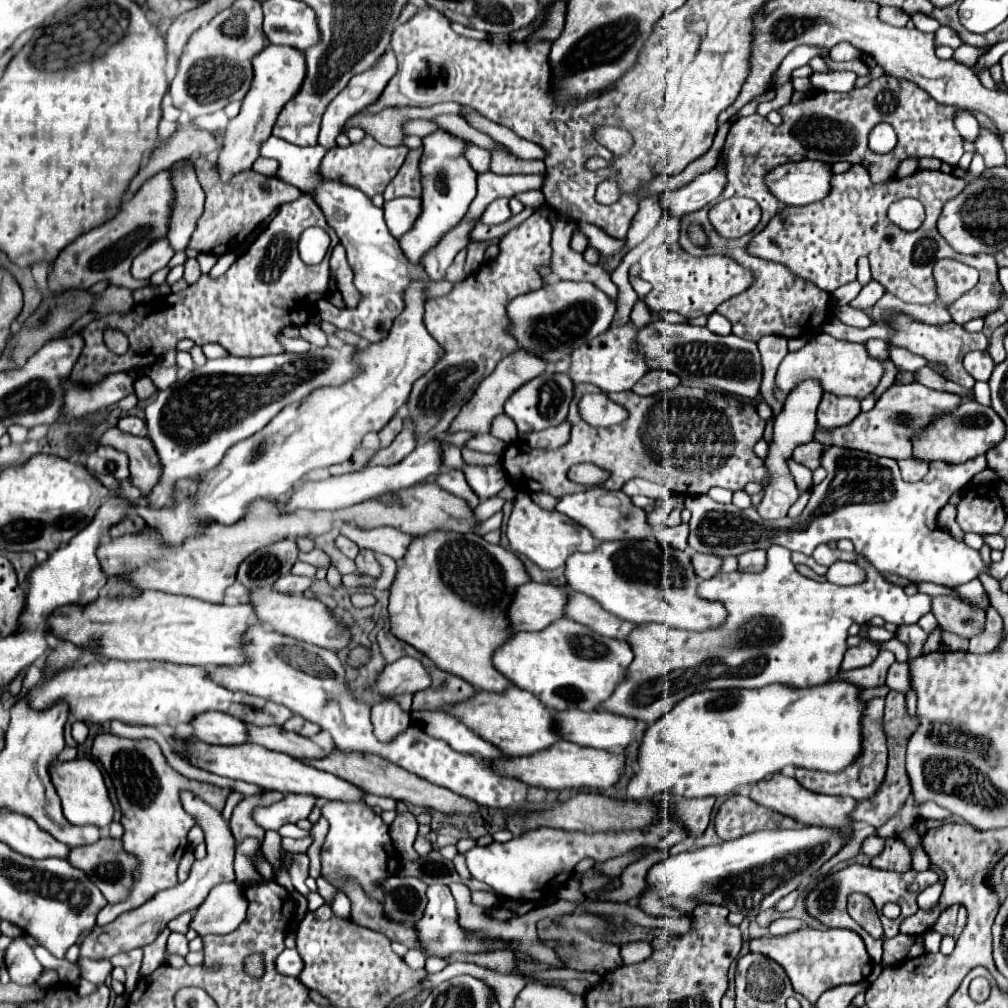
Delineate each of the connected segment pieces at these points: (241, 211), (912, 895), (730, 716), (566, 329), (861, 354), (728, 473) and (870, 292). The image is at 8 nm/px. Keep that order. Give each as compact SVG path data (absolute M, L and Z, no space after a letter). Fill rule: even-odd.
M200 156L200 168L196 170L196 174L206 192L206 204L204 204L204 214L196 224L196 230L188 246L206 254L216 254L216 252L226 254L234 246L240 246L246 240L246 236L260 222L264 222L278 206L286 202L294 202L302 194L298 188L292 188L290 184L284 184L282 180L266 178L252 170L238 174L228 184L220 184L214 170L214 162L210 162L206 156ZM264 186L268 186L268 192L262 190Z
M852 864L836 874L830 874L826 876L824 880L818 882L818 886L808 894L808 912L818 918L822 924L826 924L828 928L850 928L854 932L858 932L868 948L868 954L874 962L880 962L882 960L882 938L872 938L858 922L854 922L848 912L846 912L846 898L852 894L852 892L862 892L866 896L870 896L874 900L874 904L878 906L878 914L880 914L880 920L884 924L884 938L888 936L896 936L900 934L900 924L904 922L904 918L912 916L918 912L918 904L916 904L916 896L918 892L910 892L908 886L916 882L920 886L920 892L926 890L928 886L936 884L938 882L938 874L932 872L932 870L924 870L924 872L916 872L916 870L908 870L908 872L890 872L890 870L876 870L872 866L862 866L862 864ZM886 902L894 902L902 908L902 914L898 920L888 920L886 916L882 916L882 906Z
M832 680L810 688L768 684L764 688L696 692L680 700L680 704L658 718L644 734L638 770L626 788L626 800L652 800L664 792L676 794L678 798L726 796L738 786L756 784L778 774L788 764L830 774L842 772L862 754L862 714L866 700L860 698L860 692L860 686L846 680Z
M560 280L556 284L546 284L540 290L516 296L512 302L508 302L508 334L520 344L522 350L532 352L548 364L556 364L588 340L596 338L600 332L608 330L614 312L616 308L612 308L608 296L604 296L604 292L592 282Z
M830 334L814 336L802 350L788 354L776 372L776 390L790 394L804 380L818 380L824 392L836 396L852 396L864 400L878 386L884 376L884 364L878 358L872 358L866 350L866 344L854 344L836 340Z
M576 384L568 414L572 434L564 446L556 450L538 450L530 448L524 440L514 440L506 446L502 466L516 490L530 494L546 492L556 498L564 492L584 490L584 486L568 478L568 468L582 462L594 464L610 474L610 478L600 484L606 490L620 490L624 482L632 478L658 482L678 494L688 496L706 494L712 486L722 486L728 490L742 490L748 482L758 482L762 488L768 486L768 468L754 452L754 444L762 438L764 424L752 402L730 398L730 394L720 390L688 386L678 386L654 396L618 392L612 394L612 402L624 406L628 410L628 418L616 426L594 428L582 420L578 410L580 398L590 392L598 392L598 388L592 384Z
M870 280L870 282L862 288L862 292L858 294L858 298L850 302L850 306L866 312L866 310L870 310L870 308L876 304L876 300L878 300L882 294L884 294L882 284L878 284L876 280Z

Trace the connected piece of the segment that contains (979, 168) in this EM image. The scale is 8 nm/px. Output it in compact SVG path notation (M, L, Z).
M976 153L971 161L971 164L968 168L968 174L961 177L966 182L973 182L978 176L980 176L985 169L985 164L982 156Z

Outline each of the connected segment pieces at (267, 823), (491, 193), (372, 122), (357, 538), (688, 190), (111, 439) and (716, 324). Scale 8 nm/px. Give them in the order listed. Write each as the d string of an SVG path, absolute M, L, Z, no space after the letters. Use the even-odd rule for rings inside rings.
M286 794L286 798L280 802L254 808L252 818L262 830L278 830L282 824L298 822L300 818L308 818L314 804L316 804L314 796Z
M494 172L478 174L478 194L472 200L466 216L462 220L478 220L478 216L486 210L486 206L496 198L512 198L520 192L540 190L546 180L546 174L512 174L512 176L498 176Z
M442 102L430 108L386 108L384 112L378 112L376 116L368 116L364 124L368 124L368 132L384 144L384 146L402 146L406 132L404 132L404 122L424 118L424 120L434 120L442 114L462 114L462 106L456 102Z
M344 522L340 526L340 534L350 538L352 542L356 542L360 548L368 548L374 552L382 552L392 556L394 560L402 560L410 542L414 540L414 536L404 534L396 528L390 526L378 526L378 528L358 528L352 522Z
M722 148L718 152L716 164L710 170L696 176L688 186L680 190L664 192L664 208L668 210L668 216L684 216L718 200L728 182L726 174L728 172L726 172L724 148Z
M114 426L108 428L98 438L98 446L112 446L128 454L132 484L136 484L142 492L148 492L148 488L152 488L160 478L160 464L156 460L156 450L152 448L152 442L148 438L120 432Z
M712 312L708 316L708 322L706 322L706 328L712 330L714 334L730 334L732 332L732 326L730 326L730 320L724 318L722 314L718 312Z

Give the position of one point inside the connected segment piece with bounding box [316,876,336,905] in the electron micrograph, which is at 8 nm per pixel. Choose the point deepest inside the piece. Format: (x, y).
(325, 890)

